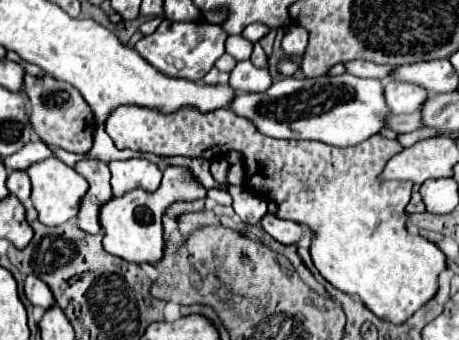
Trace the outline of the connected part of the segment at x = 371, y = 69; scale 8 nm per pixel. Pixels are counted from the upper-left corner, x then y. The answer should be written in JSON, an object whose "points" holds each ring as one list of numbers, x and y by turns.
{"points":[[354,60,344,63,346,72,359,77,387,79,392,72,393,66,376,65,369,61]]}

